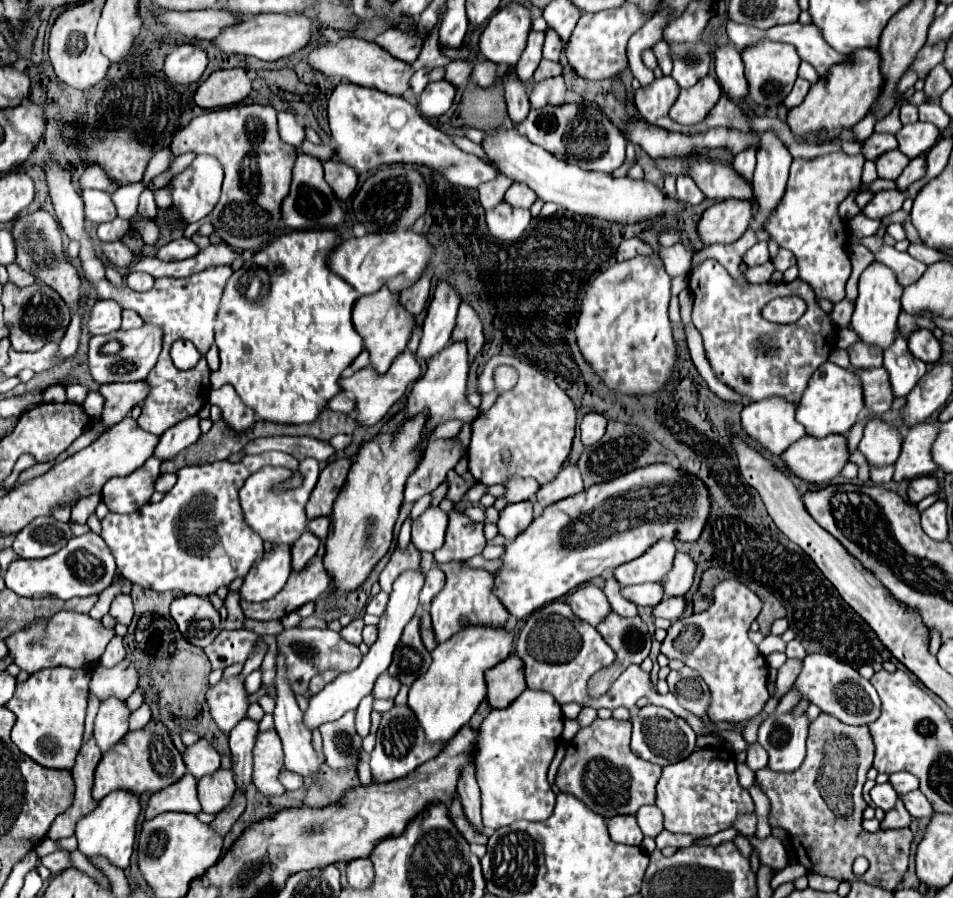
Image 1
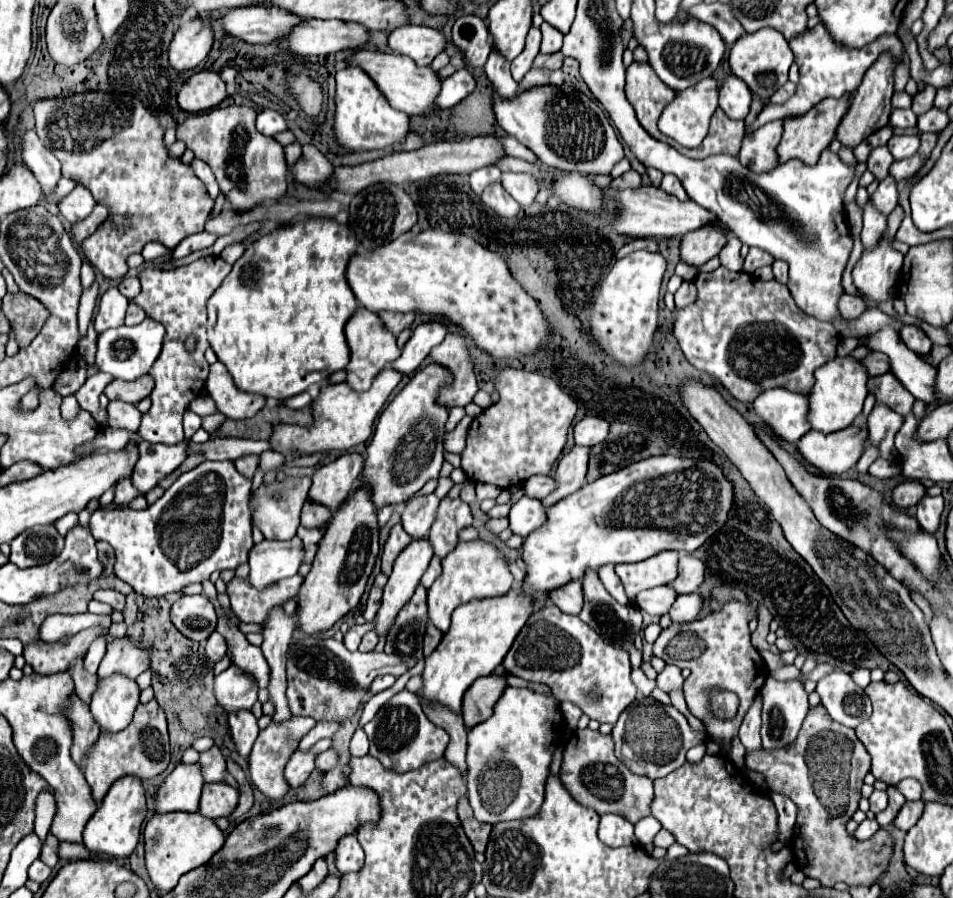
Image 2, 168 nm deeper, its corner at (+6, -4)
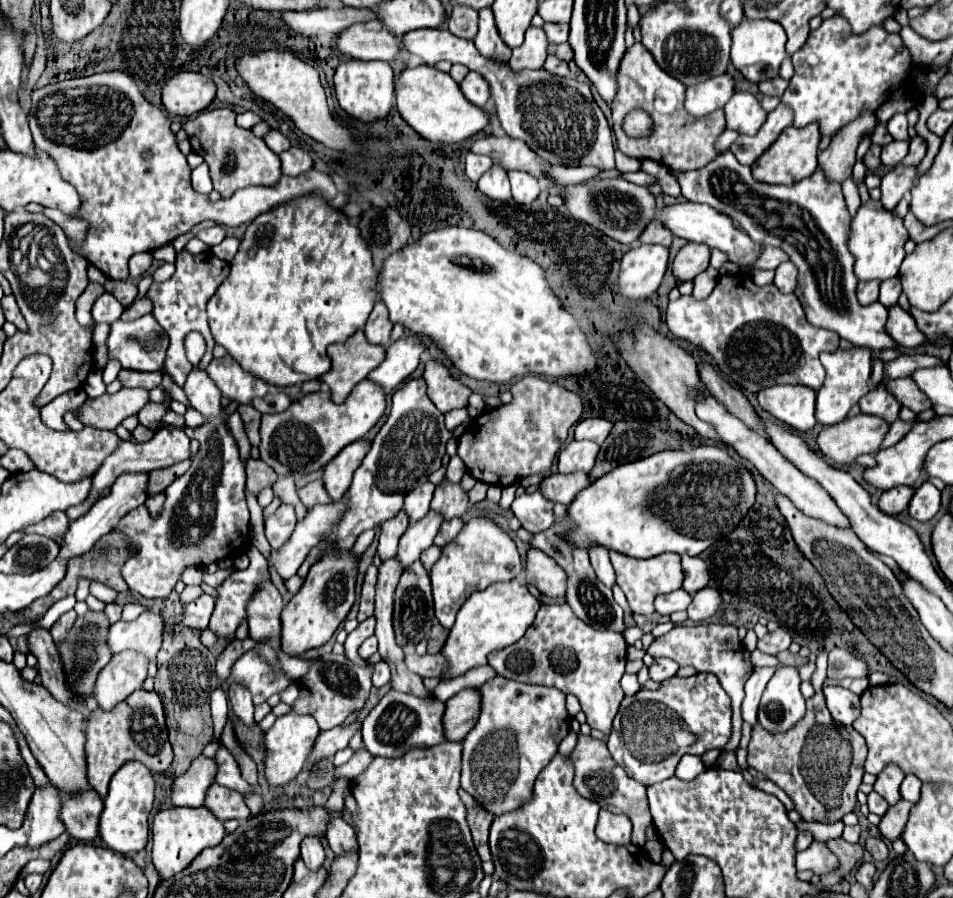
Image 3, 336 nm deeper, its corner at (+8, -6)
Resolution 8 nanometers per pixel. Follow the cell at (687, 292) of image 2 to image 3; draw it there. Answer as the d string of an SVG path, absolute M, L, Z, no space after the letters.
M712 266L706 268L702 274L698 274L698 276L694 278L692 298L696 298L696 300L708 298L708 294L712 292L712 288L714 288L714 284L716 284L716 278L718 278L718 270L714 270Z

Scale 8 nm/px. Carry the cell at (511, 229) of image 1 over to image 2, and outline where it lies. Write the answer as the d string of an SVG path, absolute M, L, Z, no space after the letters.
M490 184L490 188L482 192L482 202L504 218L514 218L520 210L518 202L502 188L502 184Z

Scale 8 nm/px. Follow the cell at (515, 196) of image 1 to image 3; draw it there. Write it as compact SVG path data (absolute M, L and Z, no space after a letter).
M512 170L512 172L508 172L508 178L512 184L512 198L518 204L532 204L538 198L540 184L538 184L536 176L532 176L528 172Z

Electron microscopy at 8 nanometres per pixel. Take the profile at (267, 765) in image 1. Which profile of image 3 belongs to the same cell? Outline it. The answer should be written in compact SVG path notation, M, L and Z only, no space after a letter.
M286 714L286 716L280 716L274 726L264 732L264 746L266 746L266 756L264 756L264 776L270 784L270 788L282 788L284 784L288 784L290 780L294 780L302 766L306 764L306 758L308 758L308 752L310 748L314 746L314 740L318 736L320 728L316 724L316 720L312 716L296 716L296 714Z

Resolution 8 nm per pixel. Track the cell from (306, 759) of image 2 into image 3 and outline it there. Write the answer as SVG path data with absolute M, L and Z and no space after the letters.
M352 722L350 726L338 726L332 728L328 732L320 732L316 738L316 744L310 750L306 768L312 768L316 762L324 760L324 758L332 758L338 750L344 750L350 742L350 738L354 736L354 732L358 732L360 726L356 722Z

